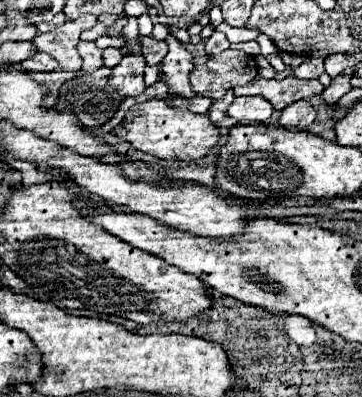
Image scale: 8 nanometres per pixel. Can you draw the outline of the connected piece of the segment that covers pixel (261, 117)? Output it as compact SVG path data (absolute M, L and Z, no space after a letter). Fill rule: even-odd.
M235 97L227 115L235 117L239 123L265 123L273 115L273 107L263 97Z

